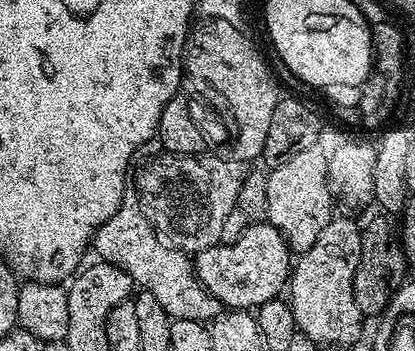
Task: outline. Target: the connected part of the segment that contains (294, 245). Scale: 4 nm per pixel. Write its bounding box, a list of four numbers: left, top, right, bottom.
[266,144,334,255]

